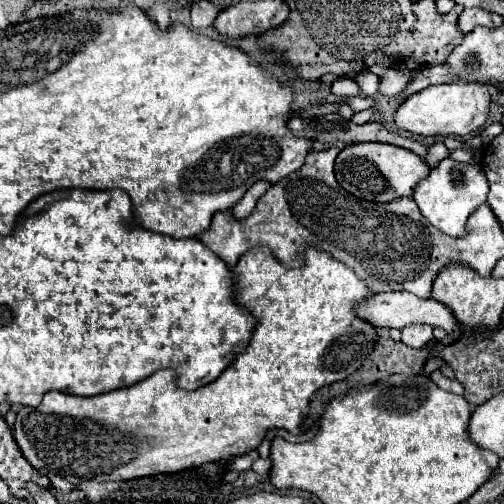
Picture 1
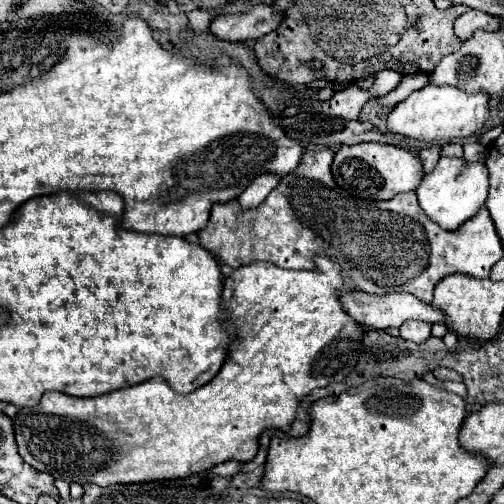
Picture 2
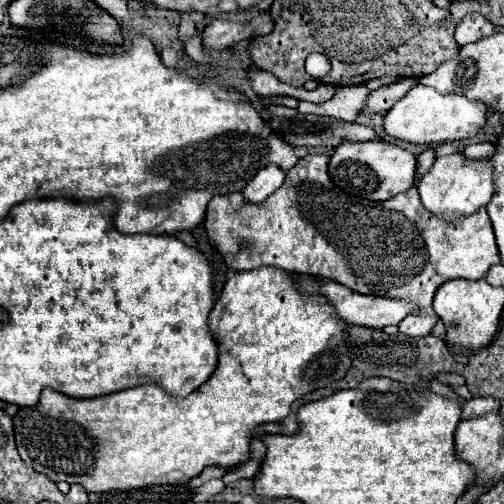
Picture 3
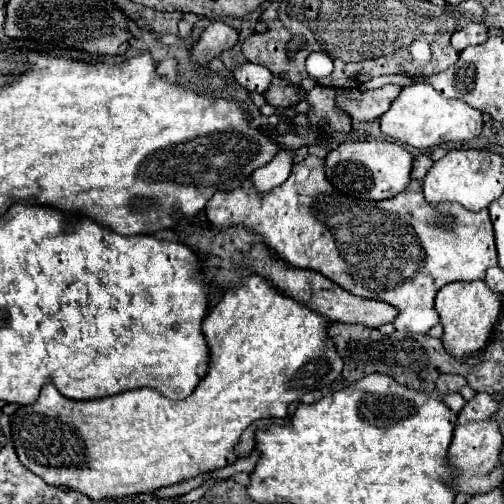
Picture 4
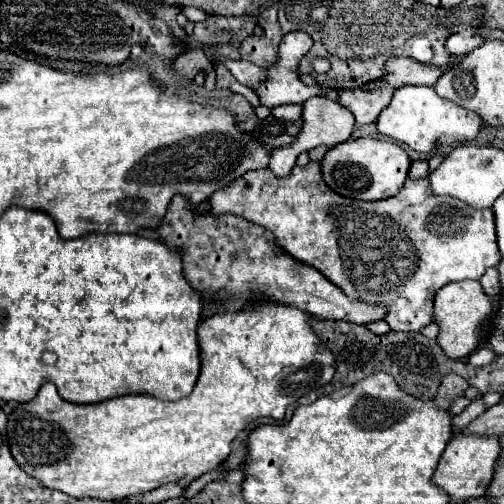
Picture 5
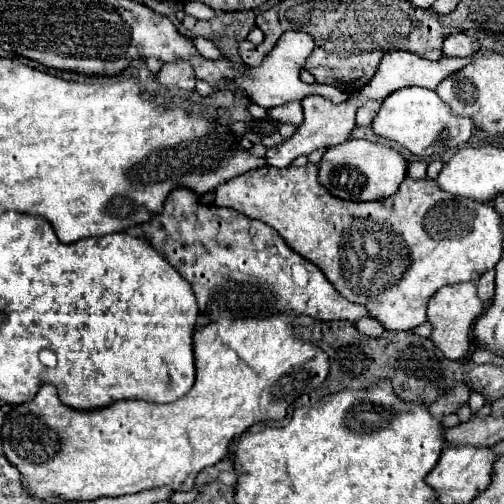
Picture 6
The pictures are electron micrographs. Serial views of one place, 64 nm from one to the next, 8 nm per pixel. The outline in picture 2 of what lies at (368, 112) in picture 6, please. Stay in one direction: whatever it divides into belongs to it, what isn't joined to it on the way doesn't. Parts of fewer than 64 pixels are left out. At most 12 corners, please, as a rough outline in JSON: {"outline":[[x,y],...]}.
{"outline":[[428,74],[404,76],[398,88],[380,96],[380,106],[392,108],[408,94],[428,84]]}

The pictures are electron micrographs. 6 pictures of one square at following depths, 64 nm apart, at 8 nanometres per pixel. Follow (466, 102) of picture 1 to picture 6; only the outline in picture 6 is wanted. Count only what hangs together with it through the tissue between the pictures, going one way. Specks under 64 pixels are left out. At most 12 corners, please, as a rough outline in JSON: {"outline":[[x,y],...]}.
{"outline":[[434,90],[382,100],[376,136],[420,158],[468,142],[472,120],[452,116]]}

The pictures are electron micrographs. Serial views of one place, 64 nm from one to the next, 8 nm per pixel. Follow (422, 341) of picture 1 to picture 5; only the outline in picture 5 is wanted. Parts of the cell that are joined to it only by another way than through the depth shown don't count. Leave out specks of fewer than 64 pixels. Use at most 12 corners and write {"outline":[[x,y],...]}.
{"outline":[[320,164],[246,172],[216,216],[264,226],[392,330],[500,262],[492,208],[408,178],[348,200]]}

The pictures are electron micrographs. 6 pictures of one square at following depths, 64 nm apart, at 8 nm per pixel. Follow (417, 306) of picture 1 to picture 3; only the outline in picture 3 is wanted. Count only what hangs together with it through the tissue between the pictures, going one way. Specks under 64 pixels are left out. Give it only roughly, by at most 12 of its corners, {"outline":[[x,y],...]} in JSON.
{"outline":[[320,280],[344,324],[398,326],[416,306]]}

